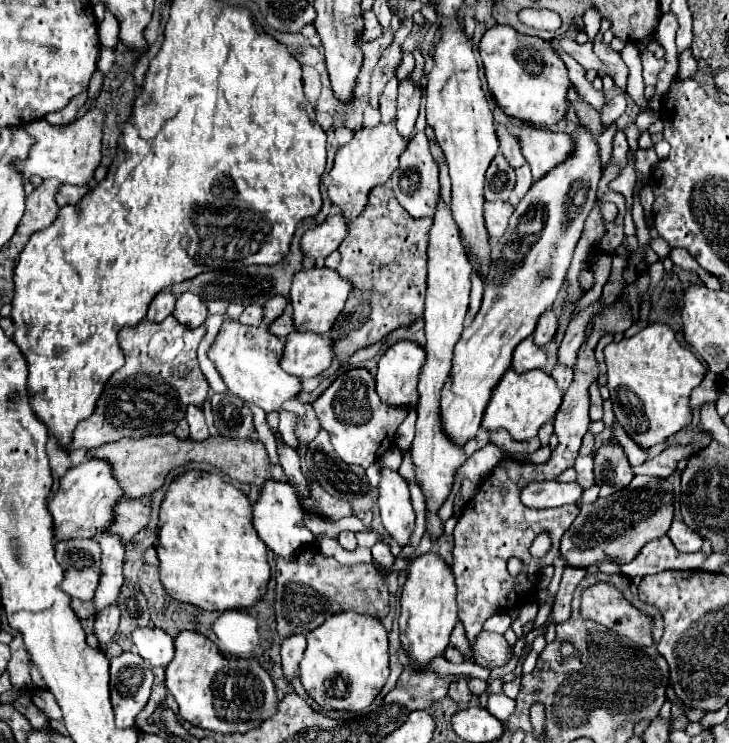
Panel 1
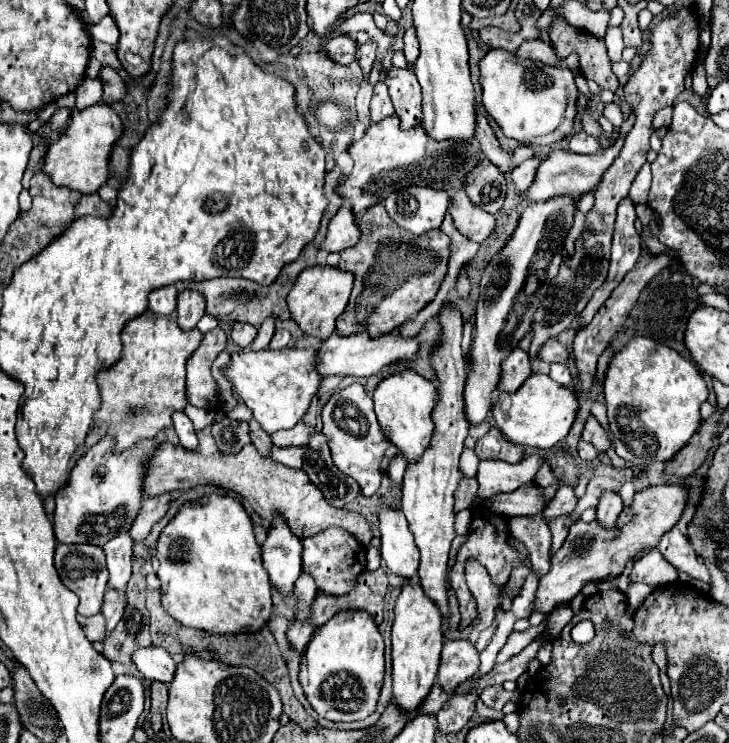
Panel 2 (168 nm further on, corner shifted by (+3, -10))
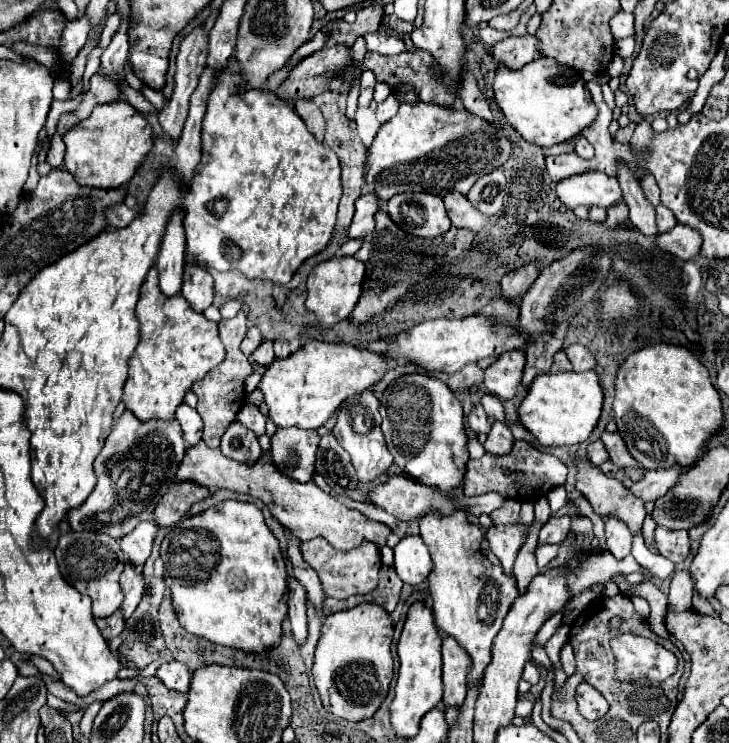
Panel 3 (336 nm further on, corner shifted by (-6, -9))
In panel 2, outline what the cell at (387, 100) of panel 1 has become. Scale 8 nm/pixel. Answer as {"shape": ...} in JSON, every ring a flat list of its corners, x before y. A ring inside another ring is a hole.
{"shape":[[379,82,379,84,375,84,375,94,371,98,371,120,381,122,381,120,389,118,391,114,395,114,395,112,393,112,393,104,391,104,387,86,385,86,385,82]]}

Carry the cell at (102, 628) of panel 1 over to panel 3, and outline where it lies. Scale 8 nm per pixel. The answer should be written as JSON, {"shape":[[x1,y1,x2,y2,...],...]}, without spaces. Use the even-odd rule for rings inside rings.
{"shape":[[128,563,122,571,122,577,120,577,120,585,122,585,122,591,124,591,124,603,122,603,122,611,124,611,124,617,128,619,134,609,138,607,142,595,144,595,144,575,138,567,134,567,132,563]]}

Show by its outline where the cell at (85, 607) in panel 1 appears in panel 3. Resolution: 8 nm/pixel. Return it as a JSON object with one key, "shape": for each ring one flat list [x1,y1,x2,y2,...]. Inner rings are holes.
{"shape":[[116,611,108,619,96,619,96,625,98,625,102,637,106,641,110,641,112,637,116,637,124,631,124,615,122,615,122,611]]}

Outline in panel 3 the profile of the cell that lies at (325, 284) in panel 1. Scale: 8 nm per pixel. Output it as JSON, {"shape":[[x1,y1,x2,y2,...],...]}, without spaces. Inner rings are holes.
{"shape":[[352,255,346,257,332,257,324,263,318,263,312,273,308,275,308,299,306,307,316,313,318,321,324,325,336,325,350,317,352,309,356,307,360,293,362,293,362,281,364,281,364,263,354,259]]}

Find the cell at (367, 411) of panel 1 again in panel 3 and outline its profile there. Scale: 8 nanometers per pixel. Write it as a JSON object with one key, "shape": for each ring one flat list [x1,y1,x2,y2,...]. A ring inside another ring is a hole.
{"shape":[[364,391,362,395,346,399,338,411,338,421,332,429,332,435,338,439,338,443,350,453,354,469,362,483,376,481,378,477,386,475,392,465,392,455,388,455,388,449,384,447,384,435,380,431,378,407,380,401,374,397,372,391]]}

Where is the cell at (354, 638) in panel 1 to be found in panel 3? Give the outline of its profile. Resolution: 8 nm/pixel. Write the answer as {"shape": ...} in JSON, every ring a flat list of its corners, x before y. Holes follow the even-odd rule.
{"shape":[[360,603,354,609,338,611,324,619,312,675,322,705,332,715,346,721,362,721,376,713,392,681,392,635,392,619,384,607,376,603]]}

